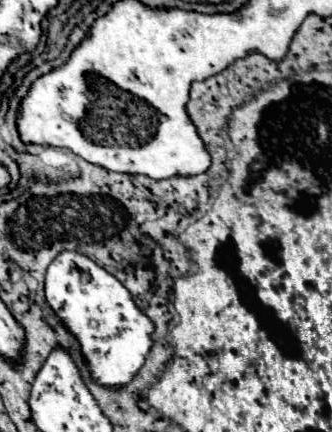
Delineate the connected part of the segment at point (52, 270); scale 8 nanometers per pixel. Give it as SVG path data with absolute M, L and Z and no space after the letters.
M63 251L47 269L45 297L55 315L63 321L63 327L77 337L81 355L97 385L113 389L133 381L153 345L153 323L113 275L89 257Z

